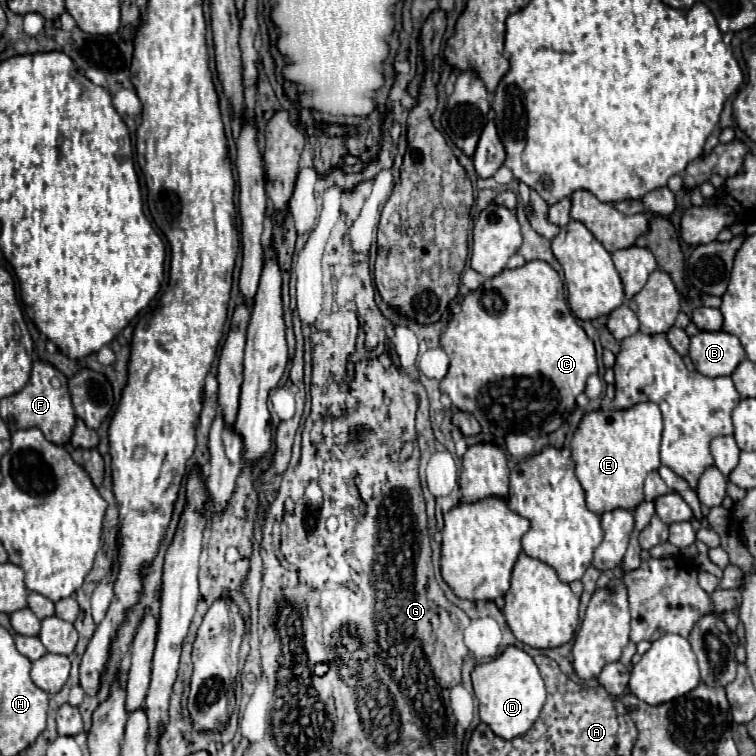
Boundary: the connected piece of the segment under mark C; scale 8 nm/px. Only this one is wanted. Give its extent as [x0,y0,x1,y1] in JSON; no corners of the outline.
[440,262,598,438]

